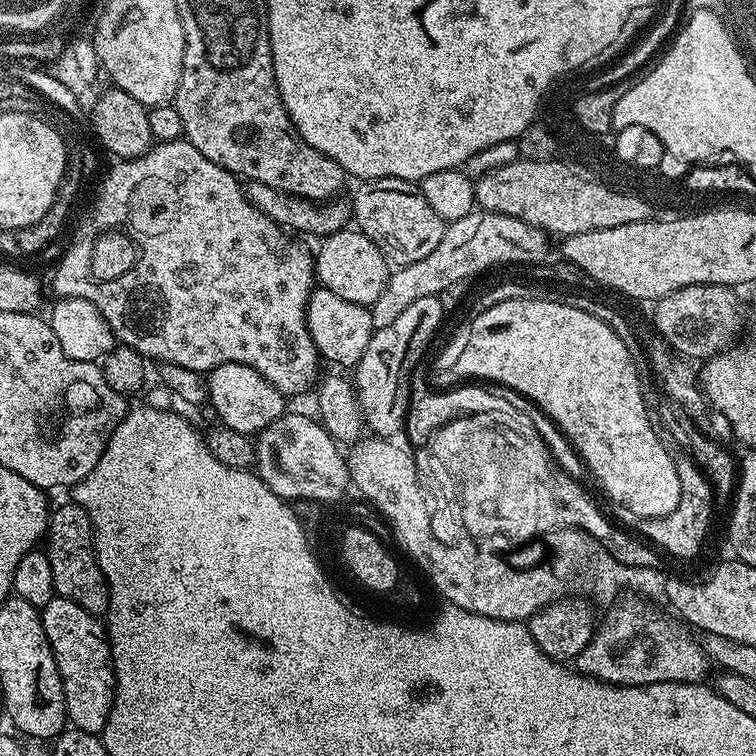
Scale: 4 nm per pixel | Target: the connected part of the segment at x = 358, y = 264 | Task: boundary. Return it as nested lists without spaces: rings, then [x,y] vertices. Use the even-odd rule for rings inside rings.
[[[351,227],[344,228],[341,232],[335,232],[323,237],[319,241],[320,253],[315,253],[314,267],[319,283],[329,288],[338,298],[346,298],[346,302],[358,302],[359,304],[372,305],[386,290],[390,275],[390,261],[387,256],[370,242],[359,230]]]

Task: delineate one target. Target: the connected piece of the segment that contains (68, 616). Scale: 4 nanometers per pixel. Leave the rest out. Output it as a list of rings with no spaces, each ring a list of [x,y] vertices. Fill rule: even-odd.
[[[53,596],[40,613],[50,650],[64,687],[64,701],[68,711],[67,723],[83,732],[103,733],[106,722],[112,713],[112,703],[116,693],[116,672],[112,668],[112,648],[108,645],[108,634],[105,625],[97,617],[91,616],[78,602],[65,596]]]

